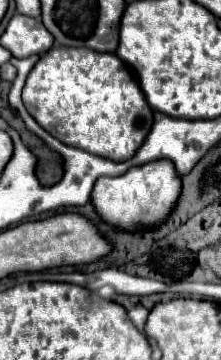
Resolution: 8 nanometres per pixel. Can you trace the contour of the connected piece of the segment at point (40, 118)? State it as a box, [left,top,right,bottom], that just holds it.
[22,46,154,162]

